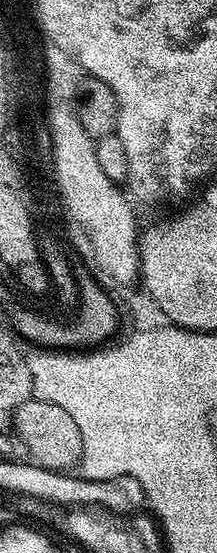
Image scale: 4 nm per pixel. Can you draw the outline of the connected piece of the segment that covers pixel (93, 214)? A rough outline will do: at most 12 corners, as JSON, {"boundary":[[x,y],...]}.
{"boundary":[[64,107],[56,187],[91,232],[107,278],[135,284],[140,244],[129,196],[102,173],[97,140]]}

